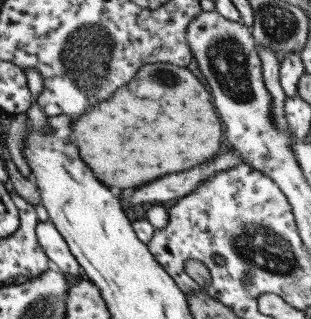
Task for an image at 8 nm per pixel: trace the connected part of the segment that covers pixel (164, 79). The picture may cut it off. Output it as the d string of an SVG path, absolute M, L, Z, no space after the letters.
M160 62L144 64L136 72L134 79L116 89L112 97L94 103L86 113L82 113L82 117L76 117L70 125L72 131L66 138L76 145L80 159L98 181L112 190L134 188L134 185L142 185L142 181L148 183L166 173L188 169L216 154L223 125L215 107L212 107L213 103L210 103L211 95L206 91L186 67Z

